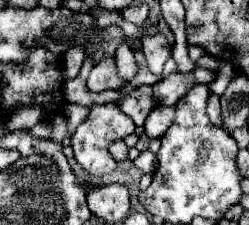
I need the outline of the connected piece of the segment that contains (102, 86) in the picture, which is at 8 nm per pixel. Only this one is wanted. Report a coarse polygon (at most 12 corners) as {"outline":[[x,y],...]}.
{"outline":[[103,57],[91,69],[89,91],[129,83],[117,75],[115,59]]}

